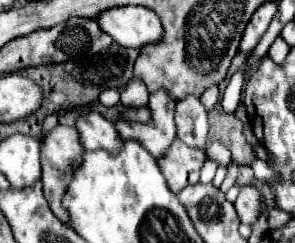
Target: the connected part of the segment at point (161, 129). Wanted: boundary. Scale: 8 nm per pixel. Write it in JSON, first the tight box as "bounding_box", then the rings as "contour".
{"bounding_box":[115,91,175,159],"contour":[[[163,91],[151,95],[151,121],[149,123],[121,123],[115,121],[117,131],[121,131],[123,139],[139,141],[155,159],[161,159],[175,139],[175,121],[173,121],[173,107],[175,101],[169,99]]]}

